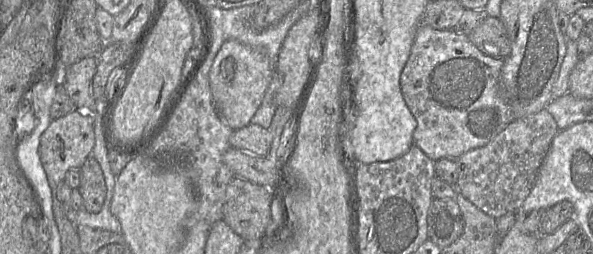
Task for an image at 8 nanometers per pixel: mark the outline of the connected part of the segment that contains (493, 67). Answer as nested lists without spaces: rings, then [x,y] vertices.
[[[421,24],[408,60],[401,72],[400,86],[406,105],[416,119],[413,144],[430,159],[457,159],[464,153],[491,142],[513,120],[511,110],[500,93],[500,73],[504,59],[491,57],[480,51],[468,35],[454,30],[436,30]]]

